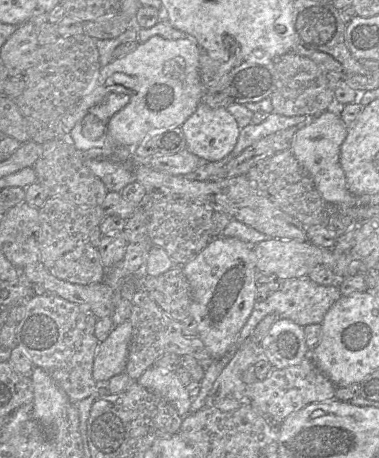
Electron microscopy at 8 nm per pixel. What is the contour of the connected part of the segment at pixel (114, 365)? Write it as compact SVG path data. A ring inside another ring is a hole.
M126 320L115 325L108 337L99 343L93 363L95 381L108 381L125 370L131 333L131 322Z

